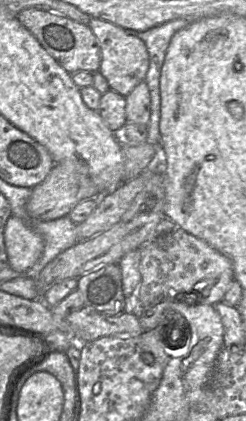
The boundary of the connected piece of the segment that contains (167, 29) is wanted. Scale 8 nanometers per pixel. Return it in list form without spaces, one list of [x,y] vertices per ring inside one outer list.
[[[174,19],[146,31],[126,30],[129,35],[138,37],[145,43],[150,59],[145,83],[150,91],[151,115],[146,126],[148,129],[148,142],[157,148],[157,161],[148,165],[146,170],[149,172],[163,173],[160,133],[160,76],[162,66],[172,37],[190,22],[185,19]]]

